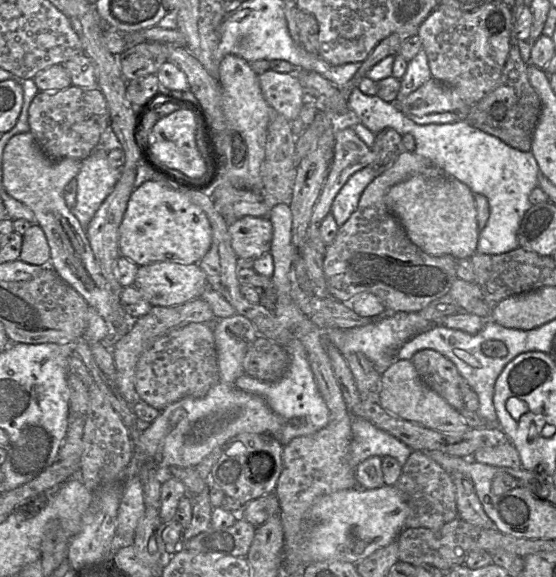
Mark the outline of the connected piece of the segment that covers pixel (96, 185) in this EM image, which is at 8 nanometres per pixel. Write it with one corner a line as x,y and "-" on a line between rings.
110,123
97,147
81,161
76,176
76,204
71,212
84,230
121,176
122,169
111,167
107,160
108,152
114,148
121,148
121,145
112,133

